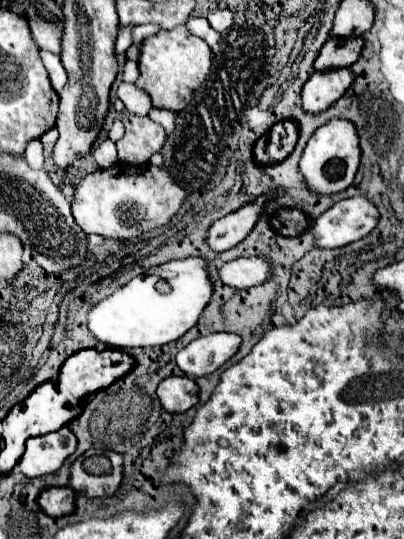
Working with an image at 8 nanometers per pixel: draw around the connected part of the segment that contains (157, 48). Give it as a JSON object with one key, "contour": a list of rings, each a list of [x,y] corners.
{"contour":[[[176,26],[172,30],[160,30],[142,42],[138,66],[140,78],[136,80],[136,86],[150,94],[152,106],[178,112],[192,100],[192,92],[208,78],[212,50],[202,38],[190,34],[186,26]]]}

